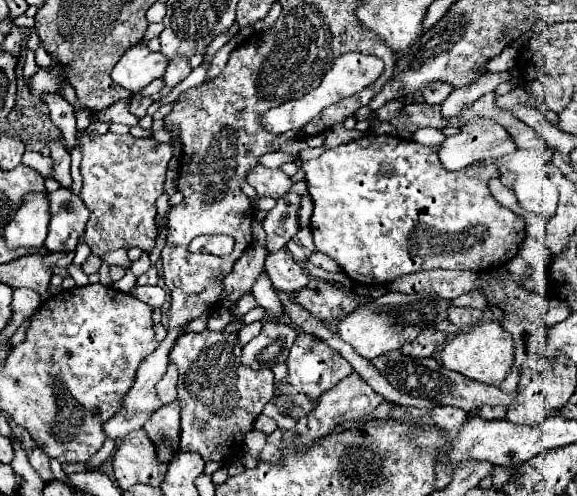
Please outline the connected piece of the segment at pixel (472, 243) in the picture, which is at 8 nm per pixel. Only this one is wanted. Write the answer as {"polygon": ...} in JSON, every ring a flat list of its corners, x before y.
{"polygon":[[366,134,360,140,354,140,350,144,342,144,334,150,324,152,322,156,304,162,304,172,306,172,306,184,308,184,308,192,314,200,314,214,312,214,312,222,310,222,310,230,314,234,314,244,318,246,320,252,324,252,326,256,334,258,344,274,360,284,360,286,382,286,388,284,392,280,396,280,398,276,404,274,412,274,412,272,422,272,422,270,434,270,434,268,452,268,452,270,474,270,474,272,484,272,484,270,496,270,494,266,504,266,508,260,512,260,518,250,522,240,526,238,526,230,524,230,524,220,520,216,516,216,512,210,500,206,496,202,496,198,492,196,490,188,488,188,488,180,498,178,500,170,494,162,480,162,478,166,468,166,456,172,450,172,446,168,442,168,440,158,438,158,438,150,440,144,436,148,424,148,420,144,414,144,414,140,402,140,396,136,376,136,376,134]]}

